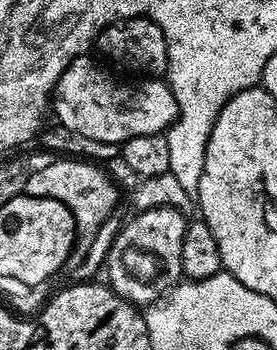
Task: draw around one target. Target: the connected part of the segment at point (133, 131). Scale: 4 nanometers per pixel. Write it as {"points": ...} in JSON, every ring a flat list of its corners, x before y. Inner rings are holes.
{"points":[[91,55,74,58,58,78,50,101,58,124,74,134,82,134,97,142,125,144,130,138,146,134,164,134,178,120,178,106,170,86,160,78,124,78,119,80,107,72,103,63,95,64]]}

